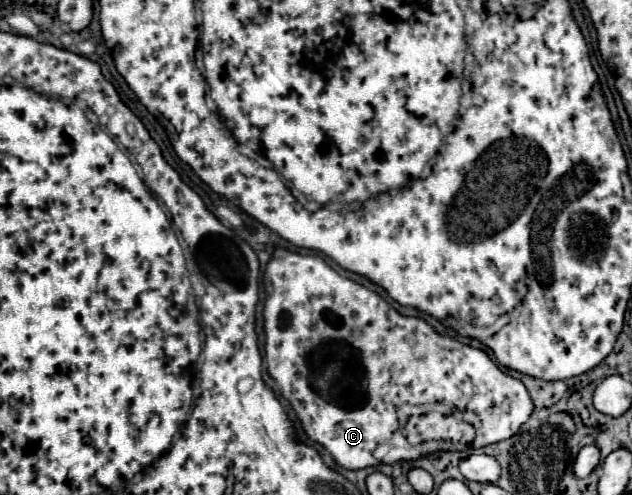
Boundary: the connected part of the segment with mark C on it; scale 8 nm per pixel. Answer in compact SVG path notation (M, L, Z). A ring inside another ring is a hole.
M276 249L274 255L272 255L272 259L270 259L268 265L266 265L264 277L266 277L266 279L270 281L270 285L272 285L272 289L270 289L268 297L266 297L266 303L264 303L264 311L262 311L262 315L264 315L264 333L266 333L266 345L264 345L264 349L266 349L268 373L270 373L270 377L276 381L276 385L280 387L282 397L284 397L284 399L292 405L292 409L296 411L296 417L302 421L304 433L306 433L312 441L320 443L320 445L334 457L334 461L336 461L340 467L344 467L344 469L364 469L364 467L374 467L374 465L378 465L378 463L394 465L394 463L400 463L400 461L416 461L416 459L426 457L426 455L436 453L436 451L468 451L468 449L480 449L480 447L486 447L486 445L492 445L492 443L510 439L510 437L522 427L522 423L526 423L526 419L530 419L530 415L532 415L532 411L534 411L534 403L532 403L532 399L530 399L530 393L528 393L526 385L524 385L520 379L514 379L512 375L502 373L502 371L498 369L498 365L490 359L490 355L488 355L486 351L476 349L476 347L470 347L470 345L464 345L464 343L460 343L460 341L456 341L456 339L452 339L452 337L448 337L448 335L442 335L442 333L434 331L434 327L428 325L428 323L426 323L424 319L420 319L420 317L404 317L404 315L400 315L400 313L398 313L394 307L390 307L378 293L370 291L368 287L364 287L364 285L360 285L360 283L356 283L356 281L352 281L352 279L346 279L346 277L338 275L322 257L318 257L318 255L300 255L300 253L288 251L288 249ZM322 339L346 341L346 343L350 343L352 347L358 347L360 359L364 361L364 369L366 369L366 405L364 405L362 409L352 409L352 411L342 409L342 407L338 407L338 405L334 405L334 403L324 401L320 395L316 395L316 393L312 391L312 387L310 387L310 383L308 383L308 363L306 363L306 355L312 353L312 351L316 349L316 345L320 345ZM426 401L432 401L432 403L434 403L434 401L450 401L450 407L446 407L448 411L444 411L444 413L442 413L442 411L432 411L430 415L414 415L408 417L404 430L402 431L402 435L406 437L406 441L394 443L394 439L396 439L394 435L396 435L398 429L400 429L400 423L398 423L398 417L396 417L396 407L398 407L400 403L424 405ZM390 441L392 441L392 447L386 449L386 453L384 453L384 445L390 443Z

